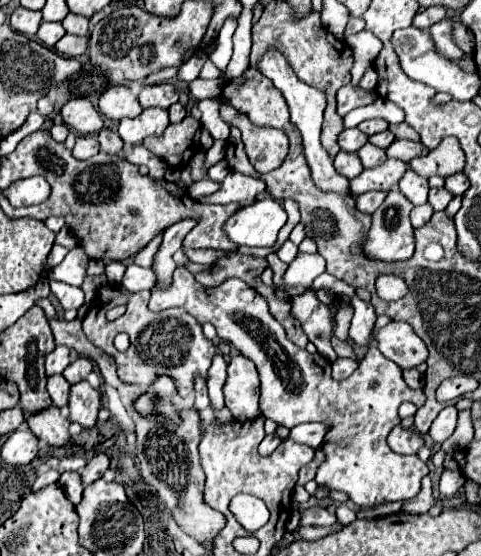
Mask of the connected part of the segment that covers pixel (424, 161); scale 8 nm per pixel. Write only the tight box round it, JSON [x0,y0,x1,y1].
[409,136,465,178]

